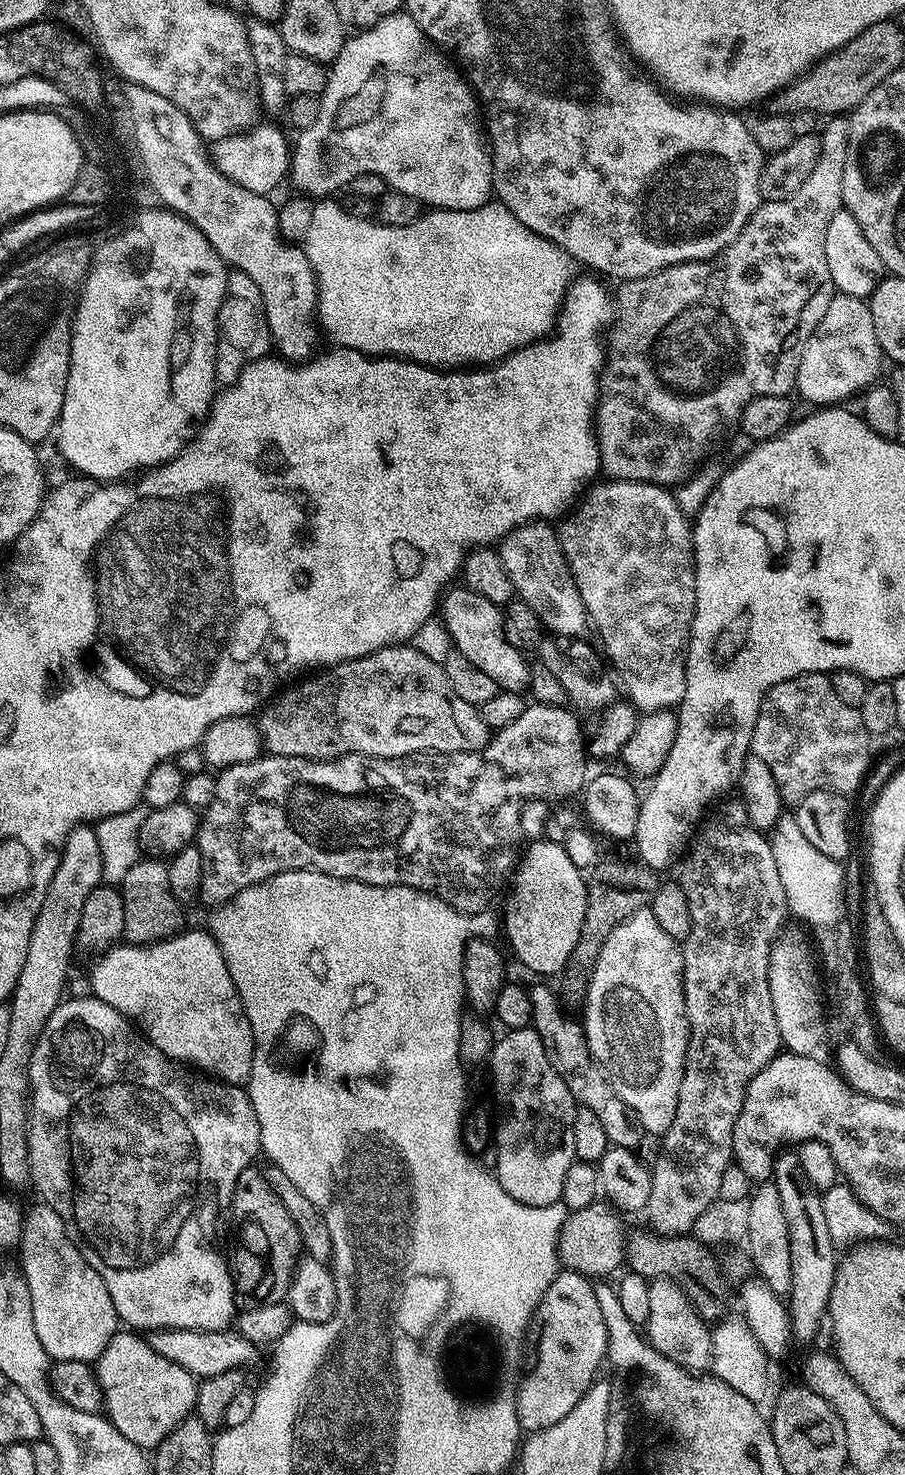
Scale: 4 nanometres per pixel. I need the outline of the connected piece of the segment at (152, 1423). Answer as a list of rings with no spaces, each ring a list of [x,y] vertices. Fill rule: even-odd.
[[[117,1331],[104,1353],[94,1361],[94,1371],[104,1396],[102,1408],[107,1420],[139,1448],[156,1449],[170,1430],[193,1415],[197,1377],[192,1377],[193,1373],[182,1365],[170,1362],[170,1358],[162,1358],[162,1354],[135,1331]]]

